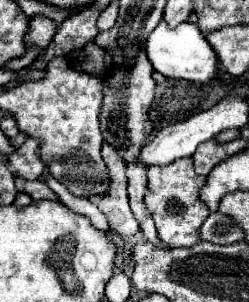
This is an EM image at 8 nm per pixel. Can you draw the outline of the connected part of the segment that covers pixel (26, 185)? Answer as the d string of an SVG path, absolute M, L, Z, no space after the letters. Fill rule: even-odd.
M20 176L16 178L16 188L18 192L26 192L32 196L32 200L56 200L58 196L48 188L48 184L44 180L24 180Z

